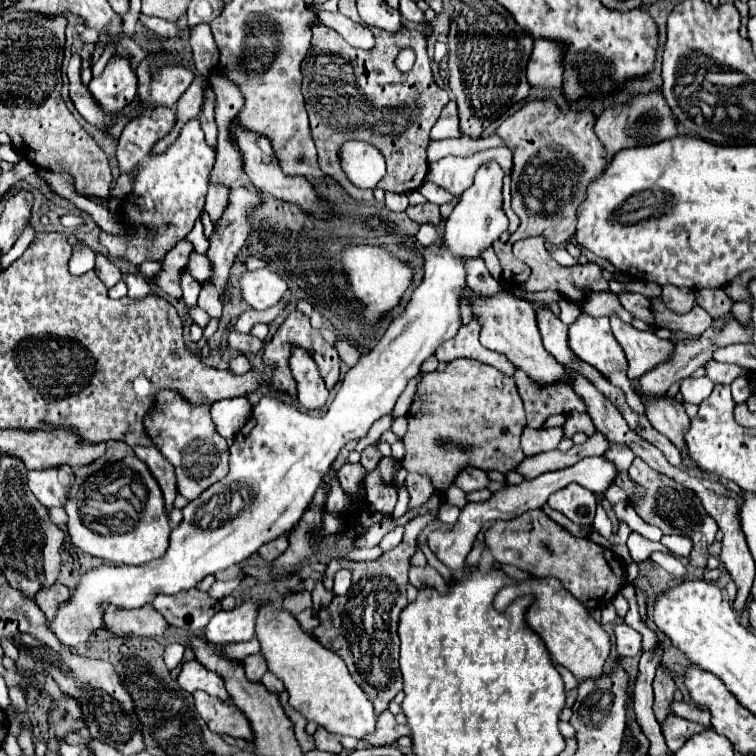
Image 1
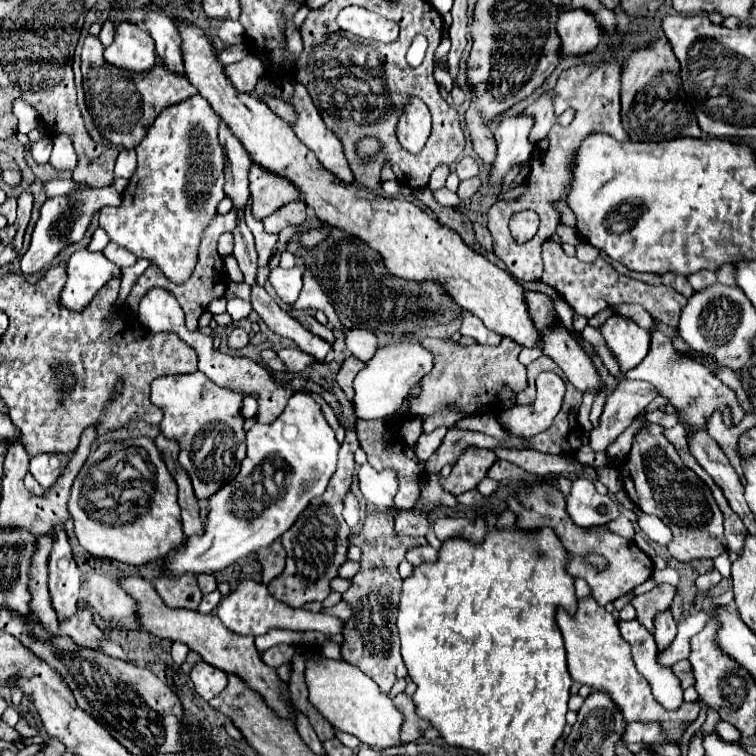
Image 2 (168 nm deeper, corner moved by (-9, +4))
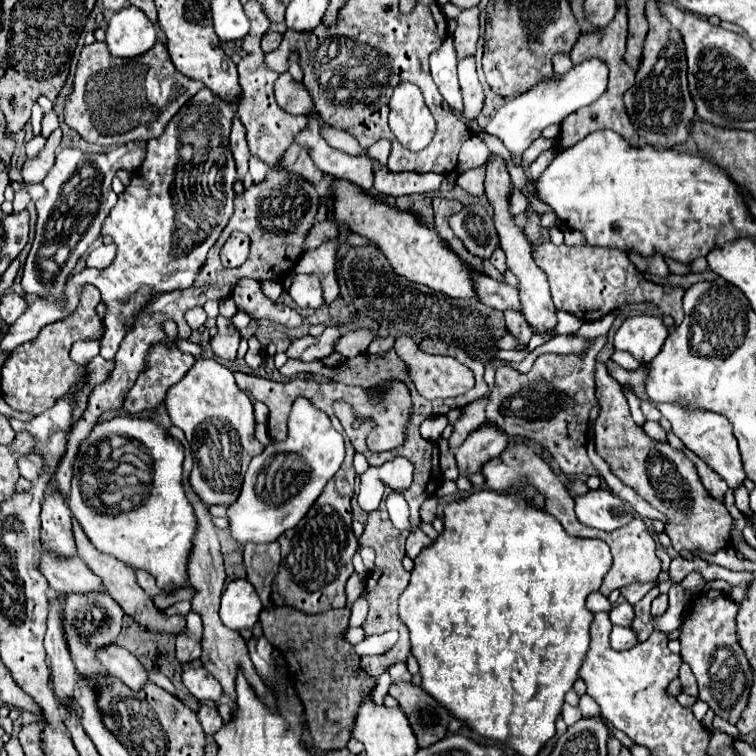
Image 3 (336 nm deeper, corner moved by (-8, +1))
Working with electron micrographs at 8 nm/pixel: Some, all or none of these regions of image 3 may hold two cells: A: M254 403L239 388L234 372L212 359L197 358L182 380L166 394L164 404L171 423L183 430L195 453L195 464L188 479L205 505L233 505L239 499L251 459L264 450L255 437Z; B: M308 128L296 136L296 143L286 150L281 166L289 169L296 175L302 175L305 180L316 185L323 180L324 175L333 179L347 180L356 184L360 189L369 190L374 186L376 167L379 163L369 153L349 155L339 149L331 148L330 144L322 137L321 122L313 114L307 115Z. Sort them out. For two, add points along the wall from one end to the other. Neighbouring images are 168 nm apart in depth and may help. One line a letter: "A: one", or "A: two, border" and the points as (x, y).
A: one
B: two, border (296, 143), (307, 149), (315, 165), (324, 174)

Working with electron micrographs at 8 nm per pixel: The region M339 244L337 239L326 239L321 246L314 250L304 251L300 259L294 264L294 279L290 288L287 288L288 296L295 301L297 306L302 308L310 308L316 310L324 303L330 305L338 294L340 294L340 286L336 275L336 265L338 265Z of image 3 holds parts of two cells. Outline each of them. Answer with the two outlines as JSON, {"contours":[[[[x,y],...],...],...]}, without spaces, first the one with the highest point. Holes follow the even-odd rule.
{"contours":[[[[326,239],[314,250],[304,251],[294,264],[294,273],[318,276],[322,285],[324,303],[327,305],[332,304],[340,294],[336,275],[336,265],[339,261],[338,250],[337,239]]],[[[295,274],[288,296],[295,301],[297,306],[316,310],[324,304],[324,295],[321,282],[316,275]]]]}

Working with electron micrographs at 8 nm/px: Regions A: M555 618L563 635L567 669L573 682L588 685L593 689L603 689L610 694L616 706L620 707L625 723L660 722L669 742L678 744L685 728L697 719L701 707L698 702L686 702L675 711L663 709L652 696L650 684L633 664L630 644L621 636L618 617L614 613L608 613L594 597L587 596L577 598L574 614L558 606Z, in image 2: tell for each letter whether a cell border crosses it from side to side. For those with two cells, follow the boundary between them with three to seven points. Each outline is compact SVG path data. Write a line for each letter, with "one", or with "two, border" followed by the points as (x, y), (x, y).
A: one

